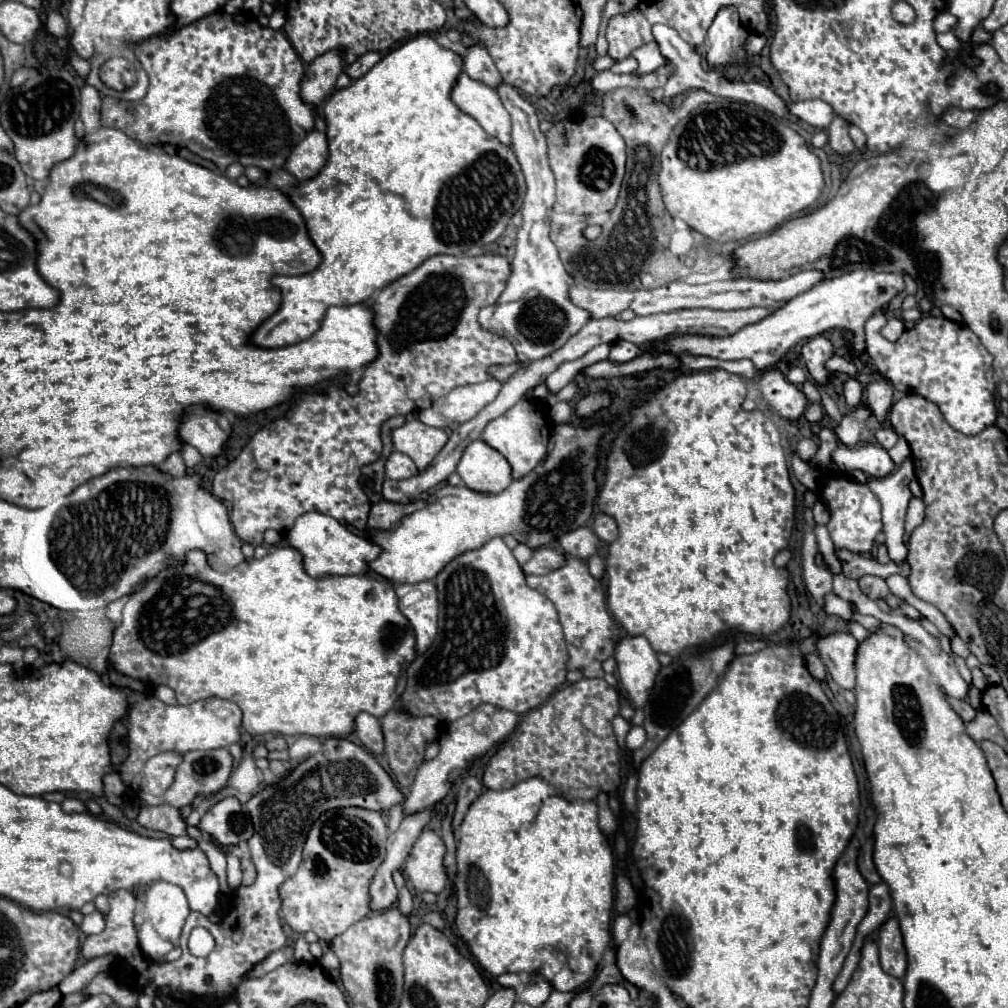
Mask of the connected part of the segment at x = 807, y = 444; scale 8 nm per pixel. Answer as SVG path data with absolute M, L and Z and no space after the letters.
M802 439L802 441L798 443L798 447L796 447L796 453L800 455L802 461L808 461L808 459L812 459L812 455L816 453L816 449L818 449L818 445L816 445L812 439Z

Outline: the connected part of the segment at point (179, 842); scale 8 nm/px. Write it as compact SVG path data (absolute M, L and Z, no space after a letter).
M184 835L184 837L172 837L170 843L172 843L178 851L188 851L188 849L196 849L196 847L198 847L196 839L192 839L190 835Z

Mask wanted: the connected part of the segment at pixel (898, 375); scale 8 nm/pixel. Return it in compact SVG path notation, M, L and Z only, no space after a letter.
M880 311L866 323L866 351L880 375L898 391L920 393L934 401L944 419L964 435L978 435L996 423L998 409L994 403L996 381L992 357L964 323L954 323L942 315L922 317L914 327L906 329L896 343L890 343L880 335L884 323L886 319L882 319Z

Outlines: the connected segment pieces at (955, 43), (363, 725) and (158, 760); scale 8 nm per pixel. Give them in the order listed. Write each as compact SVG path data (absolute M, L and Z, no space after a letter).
M948 31L948 33L938 35L938 45L940 45L944 51L958 51L958 49L962 47L962 41L956 37L954 31Z
M358 713L356 721L354 721L354 733L370 753L380 755L384 751L382 727L380 727L380 723L378 723L378 719L374 715Z
M160 753L158 757L152 757L144 769L146 791L154 795L164 795L164 791L170 787L174 779L174 769L178 767L178 761L182 761L182 755L178 753Z

